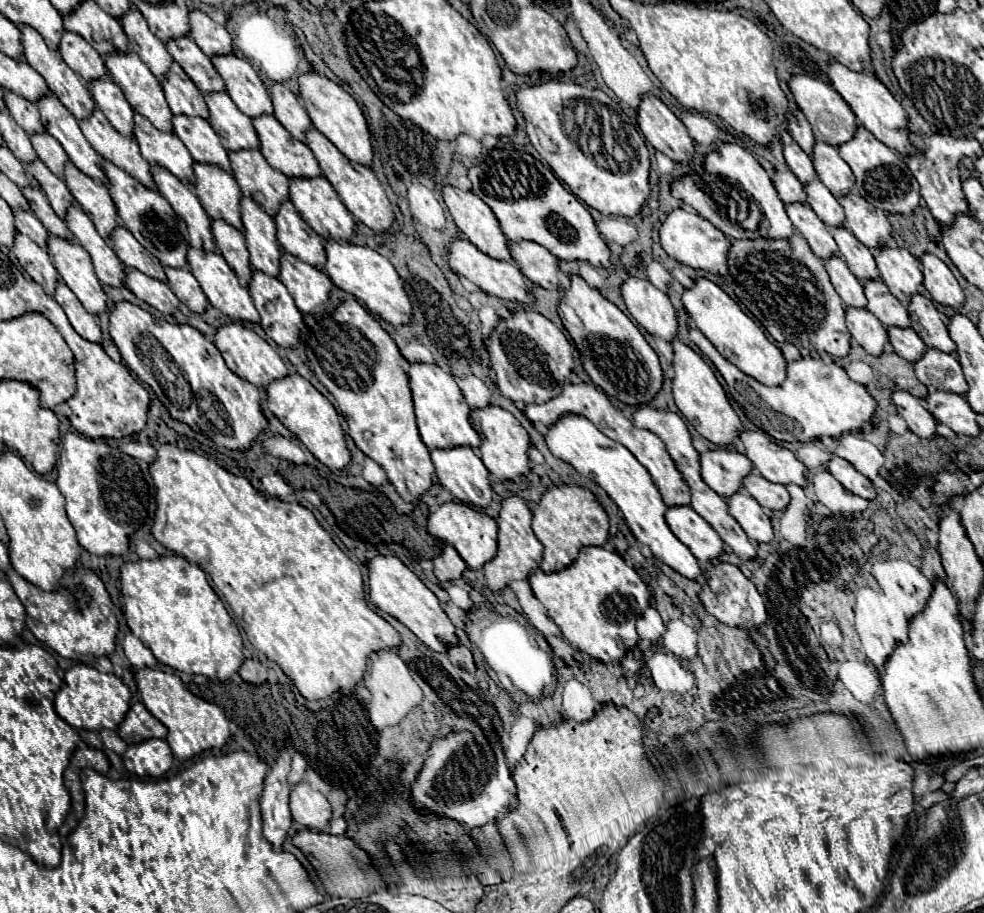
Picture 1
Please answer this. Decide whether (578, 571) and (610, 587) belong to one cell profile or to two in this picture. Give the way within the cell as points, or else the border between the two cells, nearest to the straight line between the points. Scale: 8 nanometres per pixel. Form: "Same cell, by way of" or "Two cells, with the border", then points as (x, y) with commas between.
Same cell, by way of (586, 569)

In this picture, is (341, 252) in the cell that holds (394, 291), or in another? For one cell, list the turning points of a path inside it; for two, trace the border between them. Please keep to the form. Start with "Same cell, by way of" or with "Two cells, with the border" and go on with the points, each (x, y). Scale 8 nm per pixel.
Same cell, by way of (392, 295)

